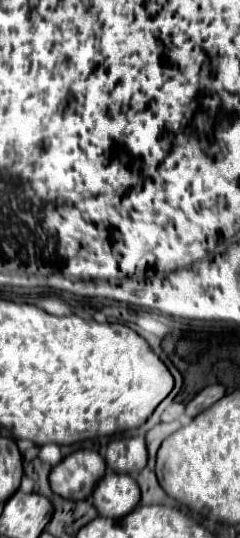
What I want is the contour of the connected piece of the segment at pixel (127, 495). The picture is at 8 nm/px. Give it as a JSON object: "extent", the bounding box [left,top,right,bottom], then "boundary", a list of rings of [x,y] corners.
{"extent":[94,472,140,518],"boundary":[[[106,472],[104,480],[96,486],[94,506],[104,518],[120,518],[128,516],[140,504],[140,488],[134,478]]]}

